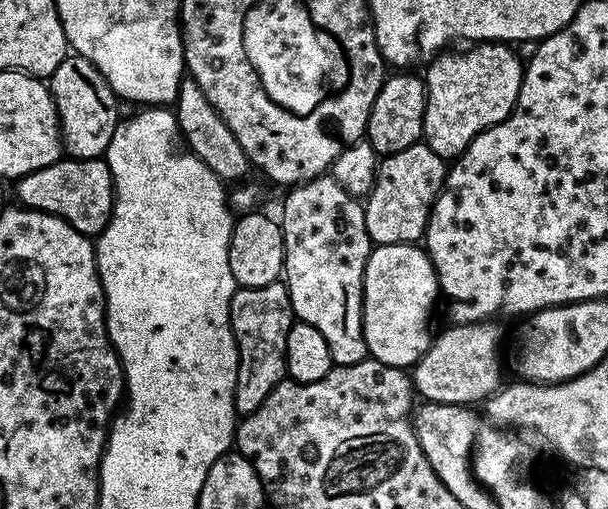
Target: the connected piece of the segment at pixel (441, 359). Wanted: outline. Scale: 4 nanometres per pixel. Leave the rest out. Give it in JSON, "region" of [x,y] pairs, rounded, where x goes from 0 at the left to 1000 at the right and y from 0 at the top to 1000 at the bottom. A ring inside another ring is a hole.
{"region":[[[817,631],[757,633],[735,639],[727,658],[715,662],[707,682],[691,699],[691,707],[678,721],[681,764],[696,774],[701,790],[722,790],[738,798],[773,798],[798,792],[799,784],[827,756],[826,719],[819,713],[819,640]]]}

